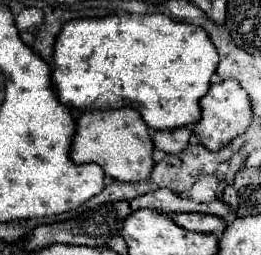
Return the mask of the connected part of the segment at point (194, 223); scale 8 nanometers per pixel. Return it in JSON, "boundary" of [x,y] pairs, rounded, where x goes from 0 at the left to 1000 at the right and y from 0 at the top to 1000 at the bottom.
{"boundary":[[[686,835],[686,843],[663,843],[663,867],[701,898],[747,906],[747,914],[839,922],[870,898],[870,875],[847,851],[785,843],[785,835]]]}

